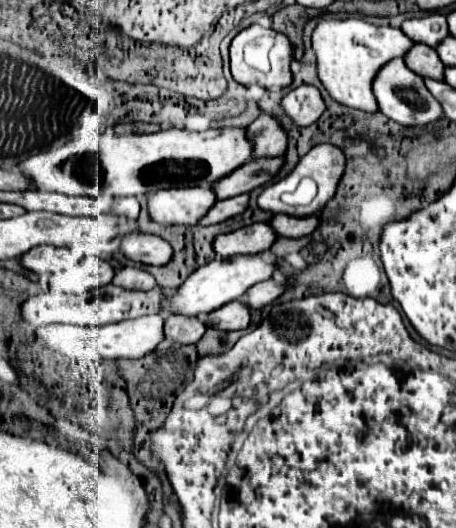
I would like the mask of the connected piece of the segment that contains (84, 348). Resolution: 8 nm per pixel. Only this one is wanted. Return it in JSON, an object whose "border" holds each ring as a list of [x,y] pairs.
{"border":[[[141,316],[137,320],[115,322],[107,326],[69,326],[69,324],[49,324],[37,330],[43,346],[65,354],[71,360],[119,360],[119,358],[143,358],[153,352],[157,344],[165,338],[161,316]]]}

